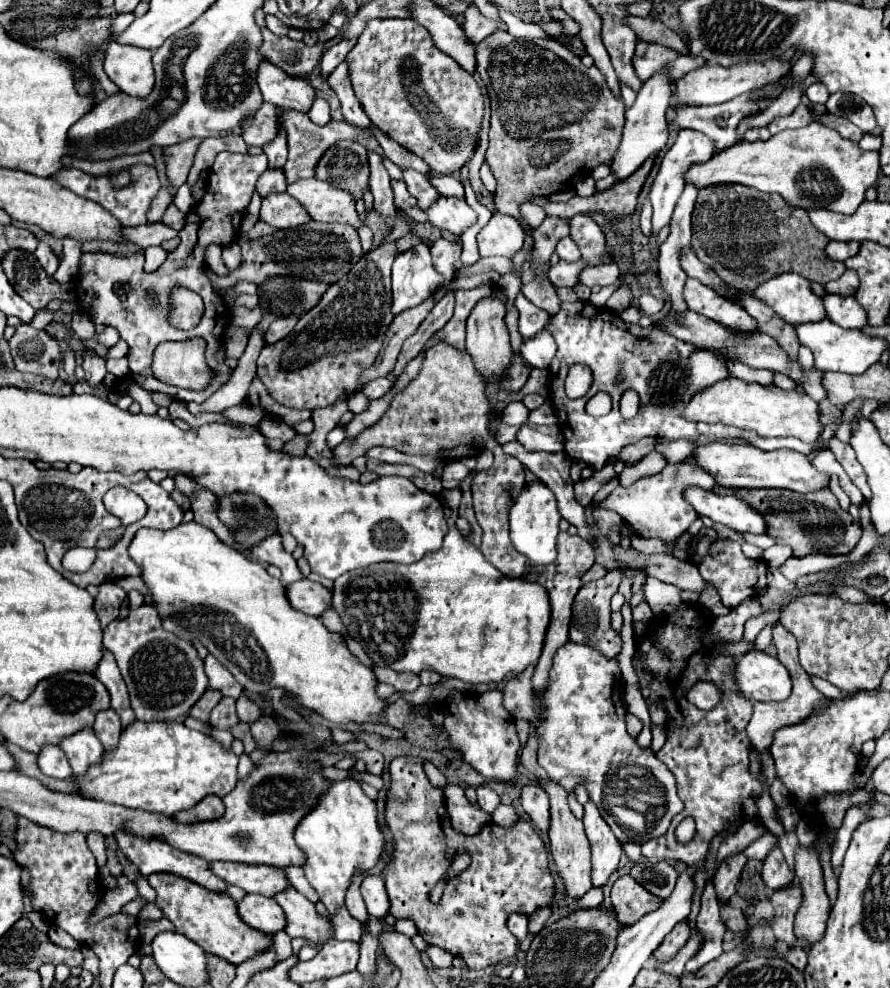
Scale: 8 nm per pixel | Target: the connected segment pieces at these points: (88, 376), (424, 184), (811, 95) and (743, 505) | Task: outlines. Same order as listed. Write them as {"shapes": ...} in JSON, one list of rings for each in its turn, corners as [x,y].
{"shapes":[[[[85,352],[81,366],[83,366],[83,370],[85,370],[85,382],[87,382],[91,388],[95,388],[95,386],[99,386],[99,384],[103,382],[103,378],[105,378],[105,374],[107,374],[107,370],[105,370],[105,360],[103,360],[103,358],[99,358],[99,356],[91,354],[91,352]]],[[[401,168],[401,170],[403,170],[403,182],[407,184],[407,190],[419,200],[419,208],[427,210],[437,200],[439,192],[417,170],[413,170],[413,168]]],[[[815,82],[813,86],[807,88],[805,96],[807,96],[813,104],[825,104],[827,98],[829,98],[829,92],[825,90],[825,84],[823,84],[823,82]]],[[[687,488],[685,500],[695,508],[697,514],[711,518],[713,522],[725,524],[741,534],[767,534],[767,522],[759,510],[753,510],[747,502],[735,496],[719,496],[703,488]]]]}

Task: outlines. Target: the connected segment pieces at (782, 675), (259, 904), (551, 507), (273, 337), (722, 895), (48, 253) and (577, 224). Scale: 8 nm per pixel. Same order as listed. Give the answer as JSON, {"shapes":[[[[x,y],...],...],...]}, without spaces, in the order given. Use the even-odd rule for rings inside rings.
{"shapes":[[[[755,648],[735,662],[733,678],[737,680],[739,692],[751,702],[783,702],[791,694],[791,676],[785,666],[775,656],[769,656]]],[[[247,894],[237,906],[243,922],[265,934],[275,934],[285,928],[285,912],[273,898]]],[[[531,480],[525,484],[525,488],[521,490],[521,494],[517,496],[517,500],[511,506],[509,512],[509,520],[511,520],[511,540],[513,546],[517,548],[517,552],[521,552],[523,556],[527,556],[527,562],[553,562],[557,556],[557,548],[555,548],[555,540],[559,534],[559,510],[557,510],[557,498],[555,494],[541,482],[541,480]]],[[[295,316],[277,318],[277,320],[269,326],[269,330],[265,332],[265,344],[275,344],[275,342],[279,342],[281,338],[285,338],[285,336],[293,330],[295,324],[297,324],[297,318],[295,318]]],[[[737,854],[737,856],[727,858],[719,866],[719,870],[715,874],[715,880],[713,880],[719,904],[725,904],[725,902],[731,900],[731,896],[735,896],[737,882],[739,882],[739,876],[741,876],[741,870],[743,870],[745,862],[747,862],[747,856],[745,854]]],[[[39,242],[39,248],[35,250],[35,254],[33,254],[37,260],[39,260],[39,264],[47,270],[47,274],[49,276],[53,276],[55,274],[55,270],[57,270],[57,266],[59,266],[59,260],[57,260],[57,256],[53,254],[53,250],[47,246],[47,242]]],[[[577,214],[571,218],[571,238],[579,246],[581,256],[591,266],[599,266],[601,252],[605,250],[605,234],[591,216]]]]}

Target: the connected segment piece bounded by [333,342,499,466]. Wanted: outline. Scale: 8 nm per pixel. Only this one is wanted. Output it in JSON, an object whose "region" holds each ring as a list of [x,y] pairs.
{"region":[[[445,342],[425,350],[421,372],[399,390],[381,420],[357,438],[343,440],[333,450],[333,464],[347,466],[373,446],[389,446],[405,454],[435,454],[439,458],[479,456],[485,450],[497,452],[499,444],[489,430],[489,402],[483,378],[475,372],[473,358],[463,350],[453,350]]]}

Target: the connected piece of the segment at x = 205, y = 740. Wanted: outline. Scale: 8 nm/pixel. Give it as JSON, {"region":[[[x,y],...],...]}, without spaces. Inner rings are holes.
{"region":[[[135,720],[121,732],[121,740],[113,754],[105,754],[99,766],[91,766],[83,778],[75,778],[79,792],[87,798],[121,804],[127,808],[137,808],[145,812],[157,812],[173,816],[181,810],[193,808],[201,798],[215,794],[223,798],[237,784],[237,756],[233,750],[225,750],[213,736],[189,730],[183,722],[139,722]]]}

